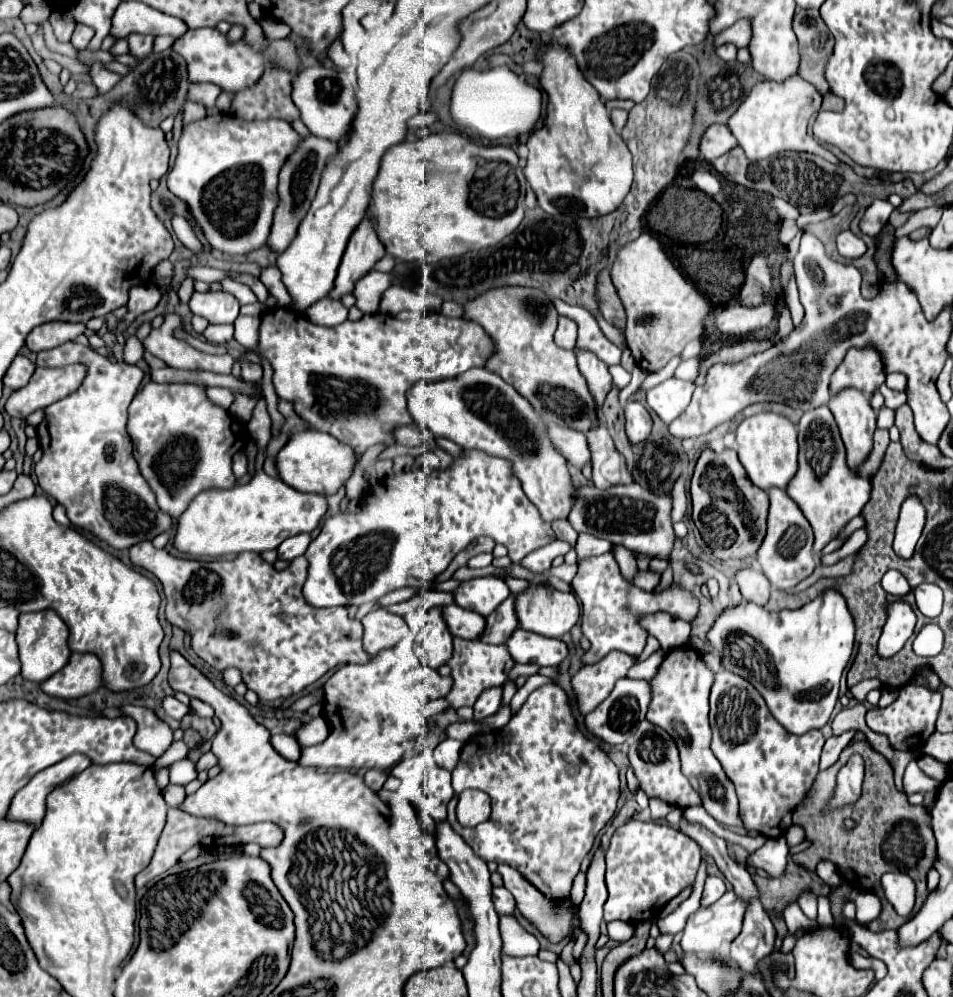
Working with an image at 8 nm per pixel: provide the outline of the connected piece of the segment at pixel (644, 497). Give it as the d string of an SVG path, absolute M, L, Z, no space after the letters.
M592 485L576 489L576 503L568 515L570 525L576 531L590 533L594 537L606 539L614 545L624 545L630 551L644 553L648 557L658 557L670 563L670 553L674 549L674 529L672 529L672 495L652 493L642 485L616 485L600 491Z

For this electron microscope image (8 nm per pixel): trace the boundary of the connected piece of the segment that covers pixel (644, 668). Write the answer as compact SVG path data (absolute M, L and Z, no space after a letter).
M660 649L660 651L656 651L654 655L650 655L646 661L642 661L642 663L638 663L638 665L634 665L630 671L628 671L628 677L632 677L632 679L652 679L654 675L656 675L656 669L662 665L662 661L664 661L664 651Z

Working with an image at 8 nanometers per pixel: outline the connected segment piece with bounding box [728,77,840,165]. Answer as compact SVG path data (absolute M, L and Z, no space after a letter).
M790 77L784 83L762 81L752 89L752 93L746 97L746 101L730 117L728 127L730 127L732 135L738 139L746 157L754 163L760 159L784 153L784 151L798 151L798 153L812 153L812 155L824 157L826 161L840 165L838 157L832 151L828 151L826 147L822 147L820 141L810 137L806 131L808 119L814 113L818 113L820 103L822 103L822 97L814 89L814 85L802 81L800 77Z

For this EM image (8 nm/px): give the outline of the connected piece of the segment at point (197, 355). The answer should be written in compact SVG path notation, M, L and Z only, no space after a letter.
M170 313L166 315L166 321L162 323L162 327L152 329L150 335L142 341L144 349L150 351L152 355L156 355L158 359L162 359L166 365L170 367L178 367L178 369L208 369L214 373L232 373L232 363L234 359L230 355L208 355L202 353L198 349L194 349L192 345L188 345L186 341L174 337L174 331L184 331L184 321L178 313Z

